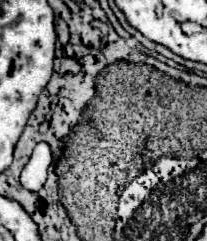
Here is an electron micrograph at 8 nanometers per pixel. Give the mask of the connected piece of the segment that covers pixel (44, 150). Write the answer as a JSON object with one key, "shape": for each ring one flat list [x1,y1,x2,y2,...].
{"shape":[[45,142,40,143,40,148,32,154,32,177,30,177,30,187,25,187,29,191,37,191,48,175,48,168,53,164,53,154,51,148]]}

